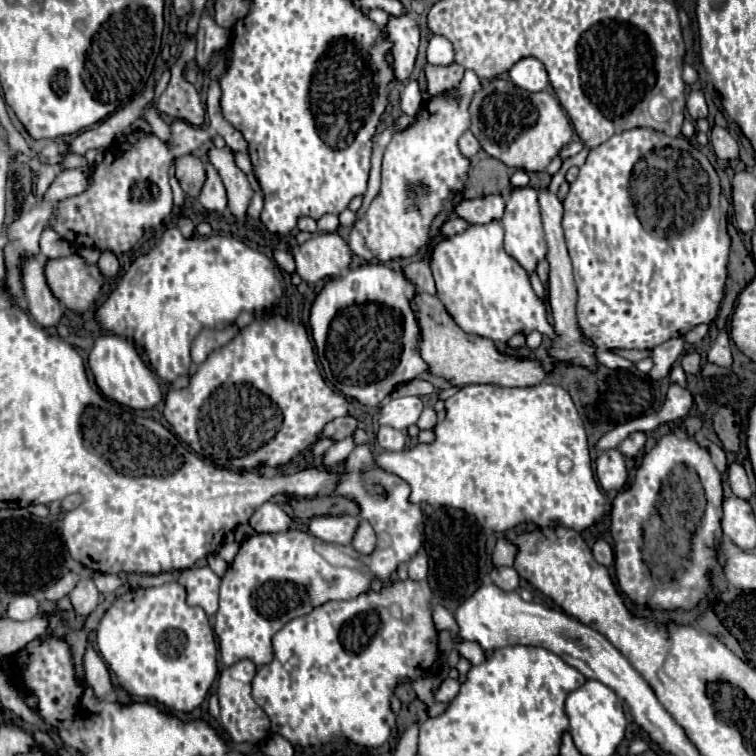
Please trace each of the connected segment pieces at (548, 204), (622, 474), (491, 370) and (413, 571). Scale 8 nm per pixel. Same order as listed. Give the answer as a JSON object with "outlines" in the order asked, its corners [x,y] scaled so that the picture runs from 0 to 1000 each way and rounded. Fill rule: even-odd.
{"outlines":[[[[724,249],[713,251],[713,270],[716,270],[716,286],[718,286],[718,299],[721,299],[721,317],[724,317],[724,347],[726,347],[726,405],[731,413],[731,434],[737,447],[729,450],[729,458],[724,468],[734,476],[753,479],[761,484],[771,484],[779,492],[787,492],[792,479],[787,471],[787,460],[771,452],[769,434],[763,429],[763,415],[761,415],[761,402],[763,402],[763,381],[761,370],[755,362],[755,341],[750,336],[747,315],[745,315],[745,302],[742,302],[742,288],[745,288],[745,270],[742,265],[729,257]]],[[[800,595],[787,608],[787,630],[792,643],[806,648],[821,648],[829,640],[829,619],[819,595]]],[[[552,386],[541,399],[557,439],[554,468],[567,484],[573,497],[583,497],[594,503],[599,511],[618,511],[618,508],[655,508],[655,511],[705,511],[724,500],[716,479],[708,476],[681,476],[671,468],[663,468],[652,450],[615,442],[599,421],[594,421],[591,410],[583,405],[581,394],[565,386]]],[[[552,733],[549,738],[544,738],[538,754],[541,754],[541,765],[546,765],[546,767],[562,767],[565,765],[565,754],[567,754],[565,735],[562,733]]]]}

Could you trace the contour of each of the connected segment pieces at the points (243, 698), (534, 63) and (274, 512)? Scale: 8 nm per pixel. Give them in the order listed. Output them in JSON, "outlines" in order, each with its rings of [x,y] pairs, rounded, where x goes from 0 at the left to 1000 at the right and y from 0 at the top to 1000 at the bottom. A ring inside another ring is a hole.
{"outlines":[[[[316,873],[313,878],[295,884],[290,892],[290,934],[292,934],[292,960],[303,971],[308,981],[348,981],[356,974],[356,950],[353,944],[337,931],[332,921],[332,899],[340,889],[340,881],[332,873]]],[[[702,74],[689,77],[687,82],[681,82],[676,87],[673,103],[679,106],[679,111],[684,111],[684,114],[689,114],[692,119],[700,119],[700,122],[716,122],[726,111],[718,85],[710,77],[702,77]]],[[[351,664],[345,675],[340,672],[335,685],[329,688],[329,693],[340,704],[380,704],[385,698],[385,690],[388,688],[366,667],[358,664]]]]}

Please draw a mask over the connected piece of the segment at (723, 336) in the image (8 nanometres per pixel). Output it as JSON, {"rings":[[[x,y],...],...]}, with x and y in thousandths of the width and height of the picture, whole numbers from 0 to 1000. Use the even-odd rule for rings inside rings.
{"rings":[[[959,433],[956,437],[951,438],[946,452],[935,468],[937,479],[952,485],[966,485],[970,474],[964,456],[964,438],[962,433]]]}

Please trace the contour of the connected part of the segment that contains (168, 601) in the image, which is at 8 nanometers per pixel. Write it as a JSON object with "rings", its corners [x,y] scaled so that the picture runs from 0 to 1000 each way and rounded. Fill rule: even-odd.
{"rings":[[[224,770],[205,778],[179,778],[157,788],[142,804],[131,823],[128,852],[136,873],[155,894],[155,905],[171,918],[218,931],[239,942],[253,942],[271,926],[287,894],[287,854],[274,812],[263,802],[250,802],[245,791],[247,783],[234,770]]]}

